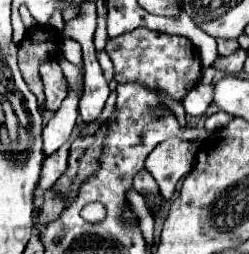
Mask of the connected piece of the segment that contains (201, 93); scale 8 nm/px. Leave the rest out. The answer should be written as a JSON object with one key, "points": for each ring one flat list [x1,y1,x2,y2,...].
{"points":[[205,84,195,86,195,88,185,96,185,100,183,100,185,112,187,112,189,116,203,116,205,110,209,108,209,104,211,104,211,90,213,90,211,84,207,84,207,86,205,86]]}

